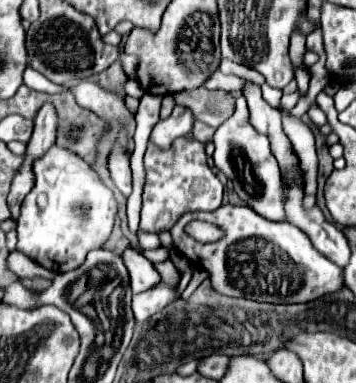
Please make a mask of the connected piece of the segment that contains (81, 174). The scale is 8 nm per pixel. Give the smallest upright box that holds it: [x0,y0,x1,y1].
[17,146,117,272]

